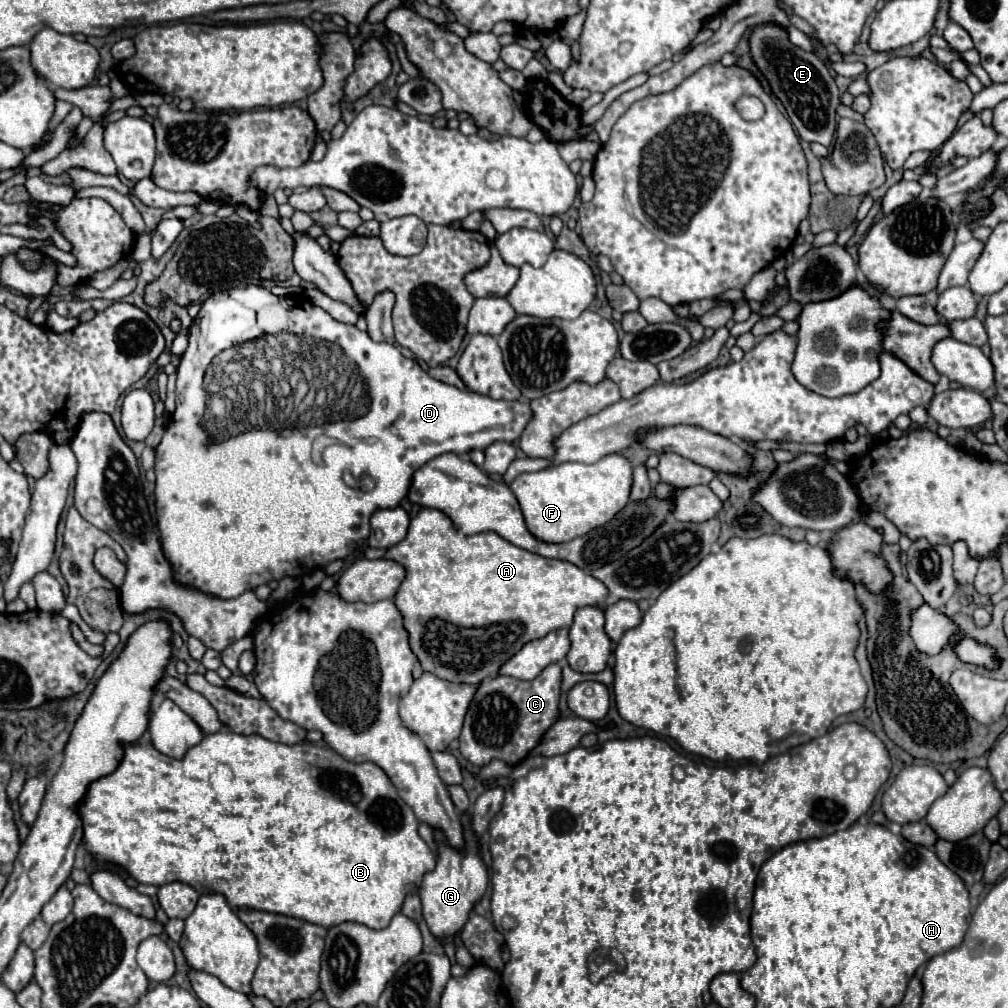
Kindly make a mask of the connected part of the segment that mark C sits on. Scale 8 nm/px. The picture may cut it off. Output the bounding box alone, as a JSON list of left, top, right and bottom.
[460,666,562,766]

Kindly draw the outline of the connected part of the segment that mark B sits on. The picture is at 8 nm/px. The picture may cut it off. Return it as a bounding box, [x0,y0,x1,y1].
[78,732,436,928]

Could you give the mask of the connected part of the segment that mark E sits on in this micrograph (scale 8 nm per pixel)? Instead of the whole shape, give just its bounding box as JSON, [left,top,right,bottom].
[748,22,840,148]

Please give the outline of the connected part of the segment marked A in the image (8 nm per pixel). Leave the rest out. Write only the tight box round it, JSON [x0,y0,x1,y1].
[386,508,608,684]

